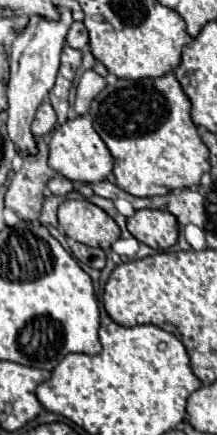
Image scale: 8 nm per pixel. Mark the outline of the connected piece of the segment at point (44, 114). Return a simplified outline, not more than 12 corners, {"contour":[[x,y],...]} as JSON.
{"contour":[[49,101],[37,109],[33,135],[49,133],[57,123],[55,111]]}

